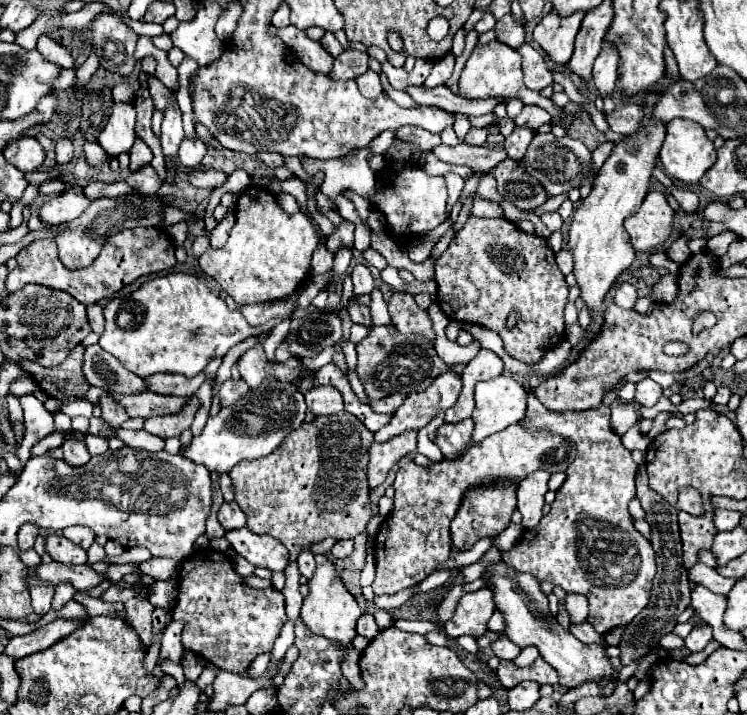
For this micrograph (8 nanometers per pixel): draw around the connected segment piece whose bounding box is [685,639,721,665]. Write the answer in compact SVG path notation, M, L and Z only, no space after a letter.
M713 639L702 651L692 653L685 661L691 665L698 665L705 661L705 659L720 646L721 644Z

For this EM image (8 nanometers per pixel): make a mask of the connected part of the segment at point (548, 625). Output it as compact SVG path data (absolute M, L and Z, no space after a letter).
M504 561L500 563L494 563L492 567L486 569L488 575L492 575L490 579L490 587L494 591L494 601L496 601L496 609L500 609L504 613L504 621L506 621L506 637L512 639L514 643L518 643L522 649L528 647L528 645L534 645L538 647L540 655L558 671L560 675L560 685L566 687L566 689L572 689L572 687L578 687L586 681L600 681L602 677L610 677L614 675L614 667L610 663L610 659L606 657L606 649L602 645L586 645L582 641L578 641L576 637L572 637L570 631L564 631L560 629L560 625L556 623L556 619L550 615L550 609L548 609L548 599L542 595L540 591L540 583L528 575L528 573L516 573L512 567L506 567Z

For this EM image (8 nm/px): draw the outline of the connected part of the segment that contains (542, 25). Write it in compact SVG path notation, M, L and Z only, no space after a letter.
M554 11L542 17L534 29L534 41L548 53L556 65L570 61L574 51L574 37L580 29L584 13L574 13L570 17L558 17Z

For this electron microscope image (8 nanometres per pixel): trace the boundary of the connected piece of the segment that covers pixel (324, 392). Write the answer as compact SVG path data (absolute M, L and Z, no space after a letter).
M320 385L320 387L310 389L306 393L306 405L314 413L314 417L322 417L322 415L332 415L332 413L344 411L342 395L330 385L326 385L326 387Z

